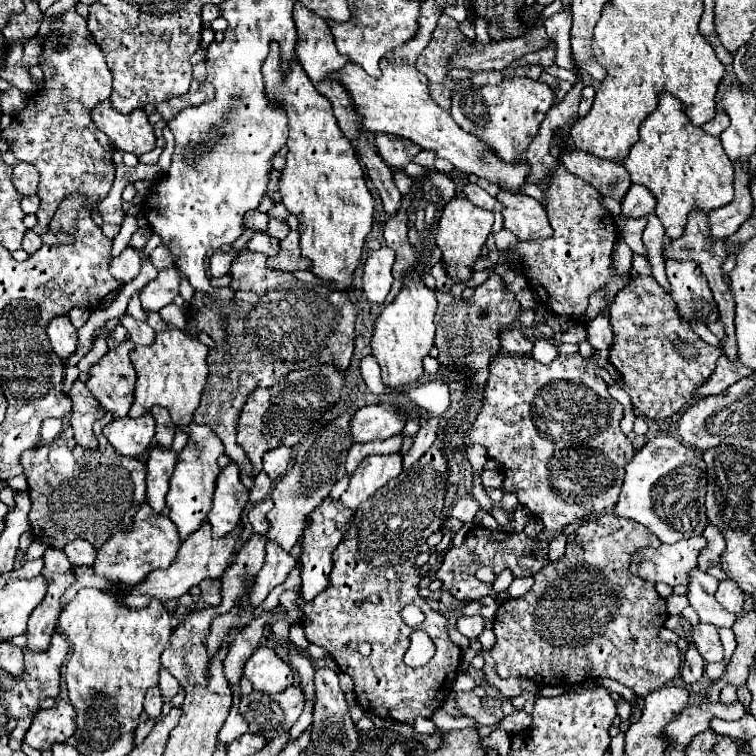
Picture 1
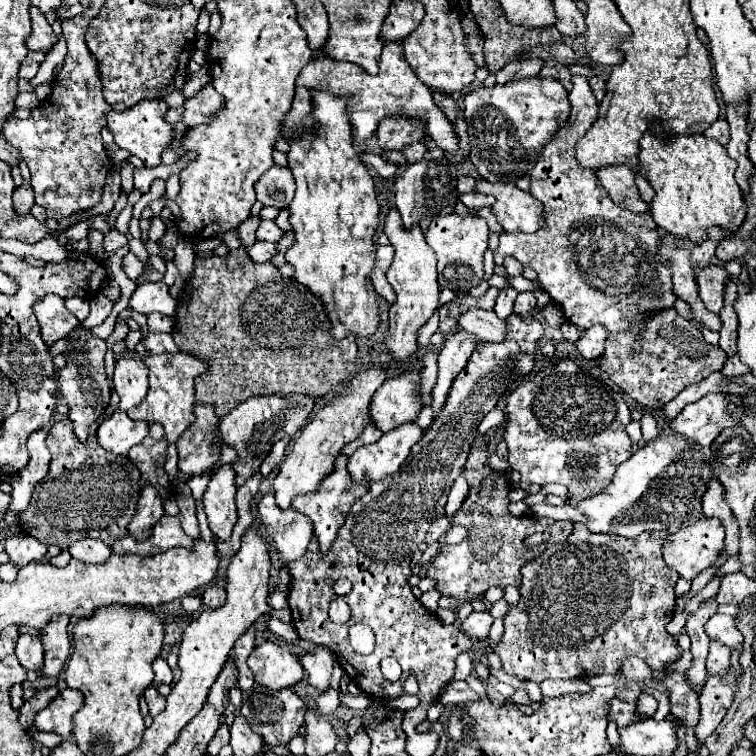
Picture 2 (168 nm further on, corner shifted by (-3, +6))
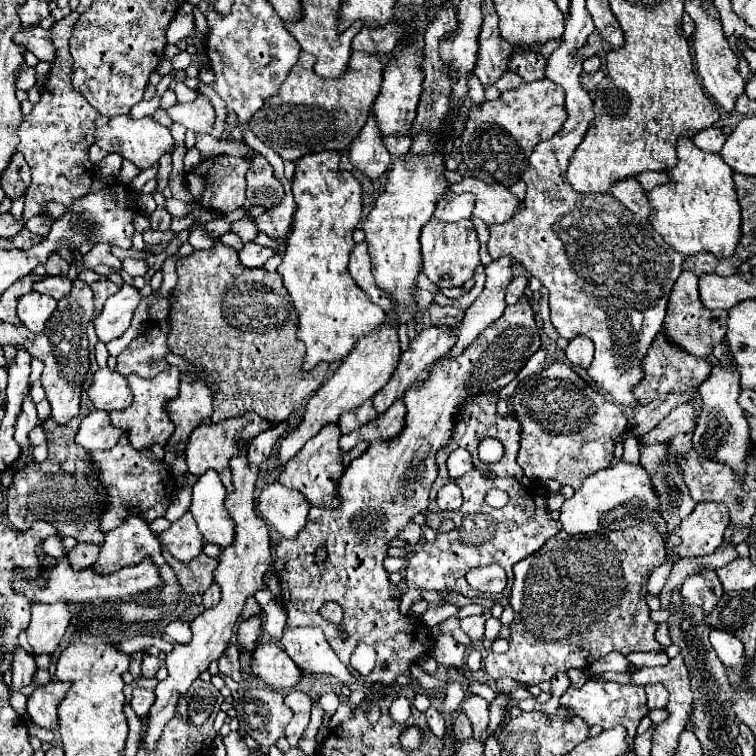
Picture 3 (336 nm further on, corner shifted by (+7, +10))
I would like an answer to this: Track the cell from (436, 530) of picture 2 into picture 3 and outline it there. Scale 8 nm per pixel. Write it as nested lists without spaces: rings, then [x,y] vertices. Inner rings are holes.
[[[412,522],[412,524],[408,524],[408,528],[402,528],[402,532],[400,532],[398,538],[404,540],[406,544],[414,546],[414,544],[418,544],[422,540],[422,528]]]

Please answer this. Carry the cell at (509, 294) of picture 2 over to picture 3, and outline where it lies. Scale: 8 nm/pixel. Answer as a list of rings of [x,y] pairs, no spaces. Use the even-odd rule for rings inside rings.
[[[502,256],[500,260],[494,260],[492,264],[486,266],[486,284],[480,298],[466,310],[468,314],[464,316],[464,320],[454,328],[458,340],[448,354],[450,358],[458,356],[470,342],[474,342],[474,338],[484,328],[488,328],[488,324],[492,324],[504,314],[504,308],[506,308],[504,294],[508,284],[514,278],[514,272],[512,272],[514,262],[516,260],[512,260],[510,256]]]

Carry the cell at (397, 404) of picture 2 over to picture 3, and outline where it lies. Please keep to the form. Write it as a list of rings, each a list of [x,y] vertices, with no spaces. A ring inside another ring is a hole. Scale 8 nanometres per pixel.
[[[430,324],[430,326],[426,326],[426,328],[410,342],[410,348],[402,354],[400,364],[398,364],[398,368],[394,370],[392,378],[388,380],[388,384],[372,398],[372,400],[374,400],[374,408],[376,408],[378,412],[386,412],[386,408],[390,408],[390,404],[392,404],[394,400],[402,398],[404,392],[406,392],[412,384],[416,384],[418,380],[424,380],[424,378],[426,378],[424,372],[428,372],[428,368],[430,368],[438,358],[444,358],[444,356],[448,354],[448,348],[452,348],[452,336],[448,336],[448,328],[452,328],[452,326],[436,326],[436,324]]]

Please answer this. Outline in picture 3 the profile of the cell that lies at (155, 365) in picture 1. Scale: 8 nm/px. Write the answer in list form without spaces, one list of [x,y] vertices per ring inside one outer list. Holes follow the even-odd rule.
[[[170,366],[168,370],[164,370],[162,374],[158,374],[152,380],[140,378],[136,374],[128,376],[128,384],[130,384],[130,390],[134,394],[134,402],[130,404],[130,408],[126,408],[122,412],[118,412],[118,410],[112,412],[110,420],[112,420],[112,426],[122,428],[128,434],[128,442],[136,450],[146,450],[146,448],[152,448],[154,444],[164,448],[168,444],[168,438],[174,432],[174,424],[168,418],[166,402],[178,396],[178,382],[180,382],[180,372],[174,366]]]

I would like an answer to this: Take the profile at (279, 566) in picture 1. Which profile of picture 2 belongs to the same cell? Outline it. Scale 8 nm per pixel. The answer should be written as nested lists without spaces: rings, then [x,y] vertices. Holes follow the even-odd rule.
[[[274,494],[262,496],[258,502],[258,514],[274,540],[278,560],[282,566],[304,556],[308,542],[312,540],[312,524],[296,510],[280,510],[274,502]]]

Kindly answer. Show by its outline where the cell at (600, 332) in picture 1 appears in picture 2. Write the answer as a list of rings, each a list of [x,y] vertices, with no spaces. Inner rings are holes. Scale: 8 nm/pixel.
[[[594,324],[594,328],[588,328],[582,332],[580,340],[576,342],[576,348],[578,352],[592,360],[592,358],[598,358],[602,352],[604,352],[604,342],[606,342],[606,336],[608,332],[600,328],[600,324]]]

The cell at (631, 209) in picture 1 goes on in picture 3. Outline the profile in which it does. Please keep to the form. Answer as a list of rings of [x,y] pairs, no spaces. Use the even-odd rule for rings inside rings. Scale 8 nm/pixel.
[[[642,172],[642,174],[636,176],[636,180],[638,180],[648,192],[650,192],[652,188],[660,186],[660,184],[668,184],[668,182],[670,182],[670,178],[668,178],[666,172]]]

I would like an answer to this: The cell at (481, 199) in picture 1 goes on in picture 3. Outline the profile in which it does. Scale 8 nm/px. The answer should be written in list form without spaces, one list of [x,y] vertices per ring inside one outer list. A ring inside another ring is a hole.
[[[446,194],[434,210],[434,218],[440,222],[458,222],[472,216],[474,196],[472,194]]]

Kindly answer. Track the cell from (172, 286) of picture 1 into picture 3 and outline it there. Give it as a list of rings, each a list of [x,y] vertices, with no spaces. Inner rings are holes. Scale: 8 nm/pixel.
[[[124,284],[120,292],[106,300],[102,314],[94,320],[96,336],[100,338],[100,342],[108,344],[110,340],[120,338],[126,332],[140,300],[142,300],[140,292],[128,284]]]

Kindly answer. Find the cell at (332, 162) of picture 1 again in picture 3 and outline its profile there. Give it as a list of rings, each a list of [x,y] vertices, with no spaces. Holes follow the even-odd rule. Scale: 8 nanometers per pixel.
[[[338,152],[304,156],[296,162],[292,192],[296,214],[292,234],[288,236],[286,254],[278,274],[298,312],[296,336],[306,346],[302,370],[312,370],[320,362],[340,362],[356,346],[362,334],[368,334],[386,320],[384,310],[368,300],[366,292],[348,272],[348,256],[354,248],[352,232],[362,214],[362,188],[350,172],[338,170]]]

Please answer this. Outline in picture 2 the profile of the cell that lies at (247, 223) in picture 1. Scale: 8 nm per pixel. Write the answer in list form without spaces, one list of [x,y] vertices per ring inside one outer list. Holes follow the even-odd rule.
[[[250,216],[248,220],[244,220],[240,226],[238,226],[238,236],[240,240],[244,242],[244,246],[250,246],[256,242],[256,230],[258,230],[258,224],[260,224],[260,216]]]

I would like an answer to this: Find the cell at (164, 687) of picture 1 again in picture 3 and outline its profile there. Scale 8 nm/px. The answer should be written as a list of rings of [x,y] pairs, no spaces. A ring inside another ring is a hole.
[[[146,654],[144,660],[142,660],[142,676],[144,676],[144,678],[154,678],[156,672],[158,672],[158,668],[160,668],[160,660],[158,660],[158,656],[150,656],[150,654]]]

